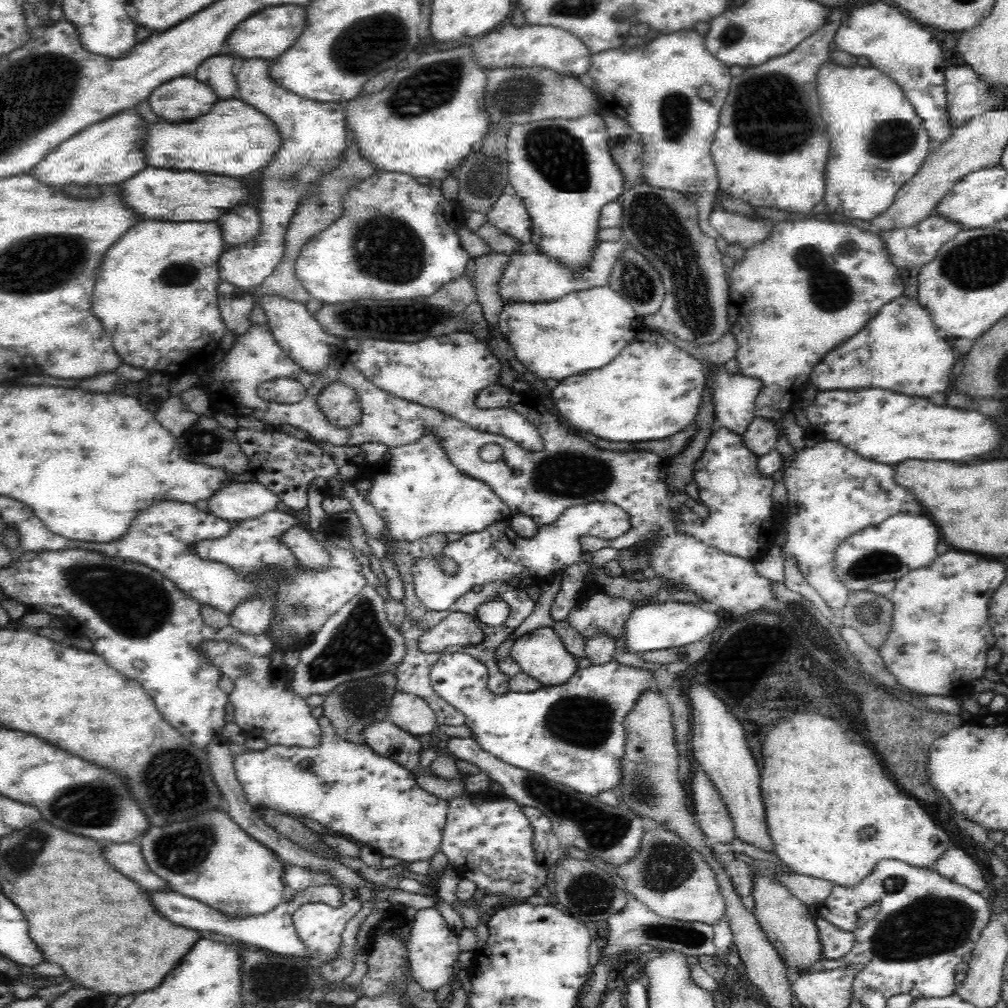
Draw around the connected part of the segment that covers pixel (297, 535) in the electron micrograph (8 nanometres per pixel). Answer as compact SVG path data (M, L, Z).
M305 524L290 527L280 539L293 553L300 566L320 571L330 561L328 551L322 547L320 541L314 539Z

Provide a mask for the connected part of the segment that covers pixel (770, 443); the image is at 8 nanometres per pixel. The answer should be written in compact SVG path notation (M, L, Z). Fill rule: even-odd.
M755 416L743 436L743 444L757 458L760 458L760 456L766 456L772 452L778 438L779 430L773 421Z

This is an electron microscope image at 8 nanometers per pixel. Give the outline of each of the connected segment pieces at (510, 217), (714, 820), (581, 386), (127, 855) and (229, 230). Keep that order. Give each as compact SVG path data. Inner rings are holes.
M510 183L503 188L503 193L485 216L487 222L502 233L512 236L522 244L531 242L530 215Z
M696 768L690 780L690 802L694 805L694 818L698 821L698 828L703 834L716 838L718 842L730 842L735 836L734 823L726 804L722 800L719 790L714 786L706 772L702 768Z
M643 329L606 366L558 380L550 397L567 422L580 430L610 442L647 442L663 440L694 424L705 383L704 366L699 360L656 330Z
M130 842L106 844L106 860L118 868L124 876L130 876L136 884L142 884L146 890L168 891L169 885L162 877L155 875L146 865L145 857L142 856L140 845Z
M240 205L226 212L222 220L223 239L227 246L245 245L247 241L257 237L260 231L260 220L250 205Z

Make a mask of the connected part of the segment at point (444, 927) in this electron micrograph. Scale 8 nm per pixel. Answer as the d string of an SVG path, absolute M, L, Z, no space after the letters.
M435 907L419 910L412 923L410 939L407 941L407 959L412 977L425 991L436 991L452 979L454 964L461 952L459 939L450 931L446 920Z

